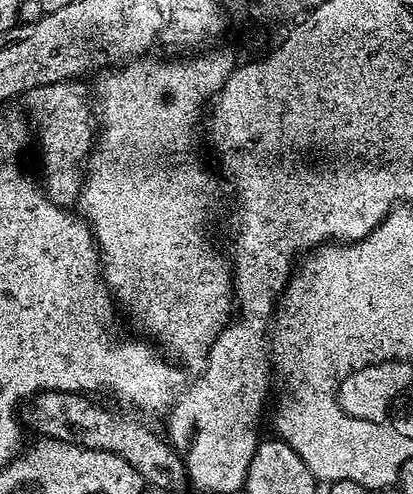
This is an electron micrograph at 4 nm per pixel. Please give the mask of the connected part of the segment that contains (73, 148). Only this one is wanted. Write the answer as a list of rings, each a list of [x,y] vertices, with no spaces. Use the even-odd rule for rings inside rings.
[[[78,79],[54,82],[25,92],[24,101],[36,125],[44,187],[53,202],[72,203],[80,197],[83,165],[95,142],[96,91]]]

